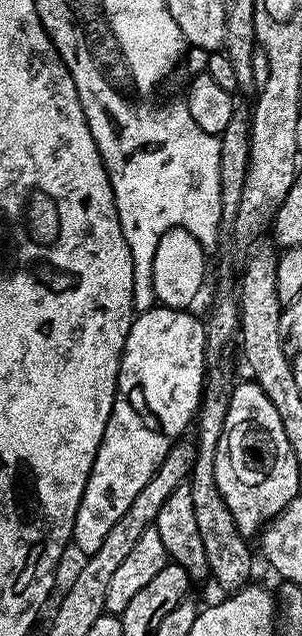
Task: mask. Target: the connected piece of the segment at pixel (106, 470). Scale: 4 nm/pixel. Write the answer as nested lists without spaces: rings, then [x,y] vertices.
[[[156,305],[132,318],[119,362],[111,416],[73,521],[71,543],[80,551],[80,556],[86,557],[101,549],[109,529],[113,529],[121,513],[133,505],[133,497],[145,489],[151,474],[165,461],[169,449],[184,438],[183,430],[190,423],[192,426],[196,418],[199,400],[203,397],[207,328],[202,318],[191,313],[187,309],[178,311]]]

